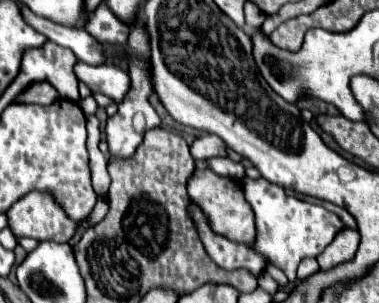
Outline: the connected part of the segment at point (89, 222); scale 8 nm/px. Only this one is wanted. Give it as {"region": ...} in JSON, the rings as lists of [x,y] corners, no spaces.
{"region":[[[99,197],[97,199],[97,202],[90,213],[90,216],[88,219],[84,220],[79,228],[76,231],[76,234],[73,236],[73,238],[69,241],[70,246],[73,246],[76,244],[83,233],[90,227],[94,226],[98,222],[100,222],[107,214],[109,210],[109,203],[106,199]]]}

